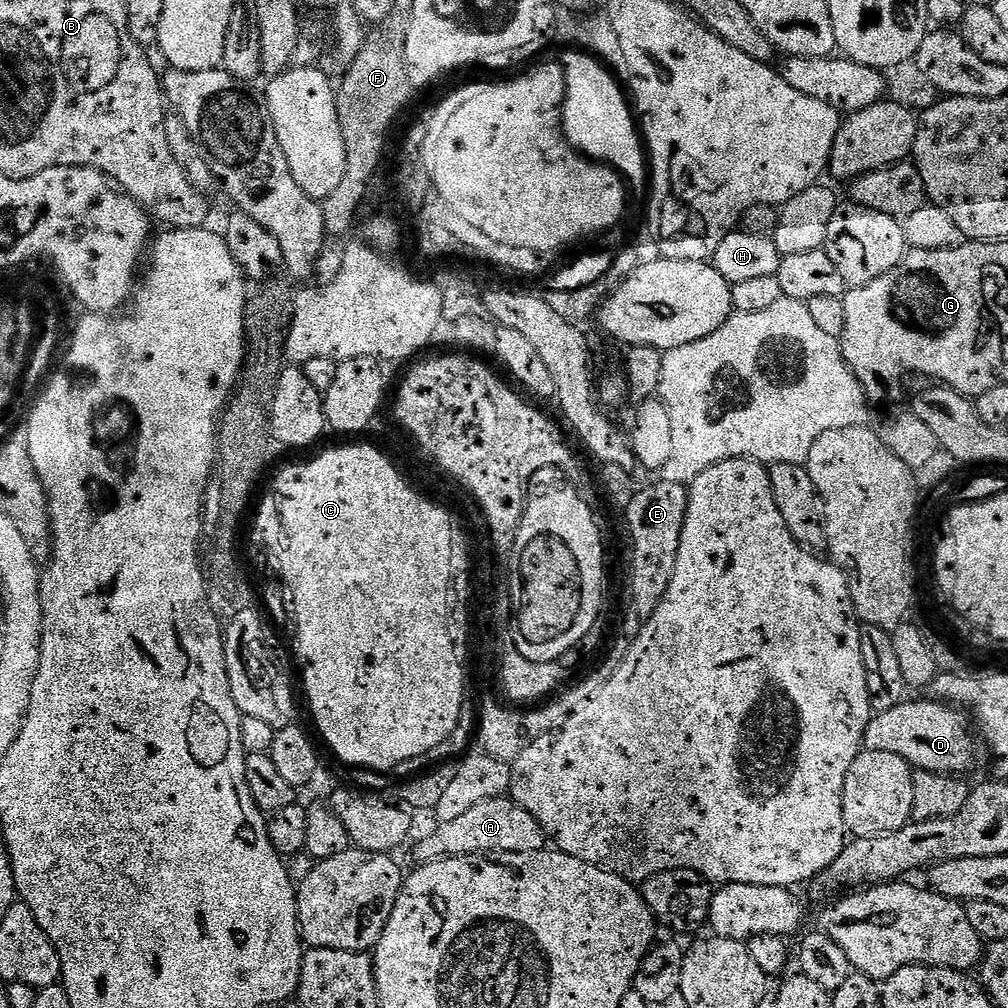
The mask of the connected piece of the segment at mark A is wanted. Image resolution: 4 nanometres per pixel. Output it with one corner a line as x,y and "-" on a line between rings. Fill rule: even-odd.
499,798
478,802
466,814
455,820
439,825
440,833
436,836
437,853
444,856
479,856
481,854
499,854
501,852
539,852
545,847
546,837
540,824
525,808
519,808
511,798

